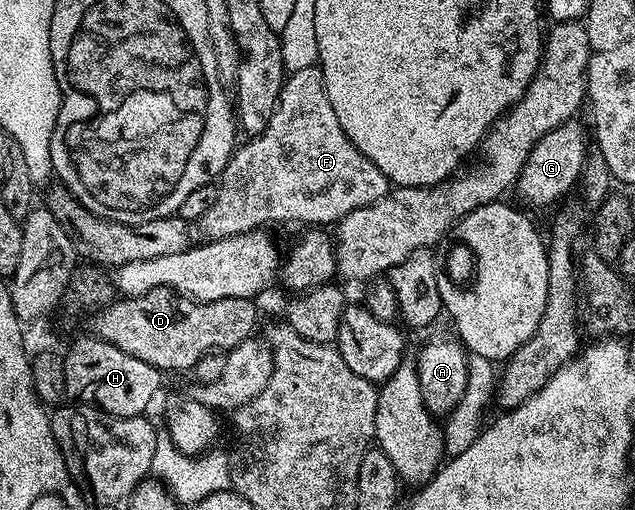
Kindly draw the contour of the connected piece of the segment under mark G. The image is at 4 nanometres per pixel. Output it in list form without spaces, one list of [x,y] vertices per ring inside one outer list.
[[[577,119],[564,121],[533,144],[531,155],[527,155],[527,163],[523,163],[523,171],[515,186],[515,194],[522,201],[522,206],[534,205],[541,209],[544,205],[553,205],[572,185],[574,188],[580,182],[587,148],[585,129],[579,122]]]

